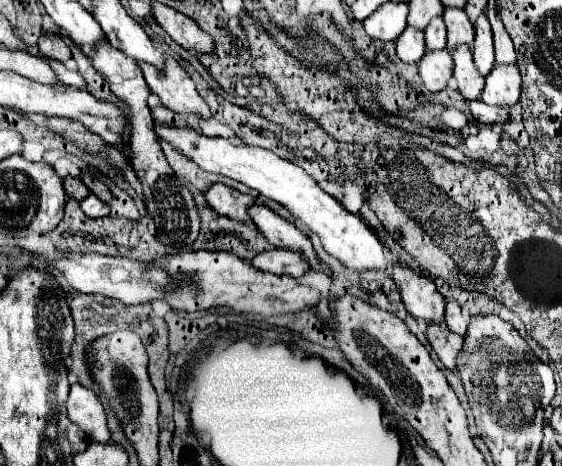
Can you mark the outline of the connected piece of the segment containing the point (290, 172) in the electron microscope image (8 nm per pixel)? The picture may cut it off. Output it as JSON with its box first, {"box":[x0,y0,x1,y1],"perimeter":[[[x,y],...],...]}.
{"box":[154,123,392,275],"perimeter":[[[158,123],[154,125],[154,129],[158,139],[170,141],[172,147],[176,147],[180,153],[186,153],[186,157],[196,161],[204,171],[236,179],[246,187],[256,189],[260,195],[278,201],[284,209],[292,213],[292,217],[300,219],[312,233],[316,233],[322,241],[324,251],[336,257],[346,269],[354,273],[376,271],[376,273],[392,275],[392,261],[386,259],[384,245],[378,239],[376,229],[368,225],[362,215],[346,211],[334,197],[324,193],[320,185],[314,183],[314,179],[304,169],[300,169],[292,161],[286,161],[262,147],[254,147],[254,145],[236,147],[222,137],[206,137],[192,129],[174,129]]]}

